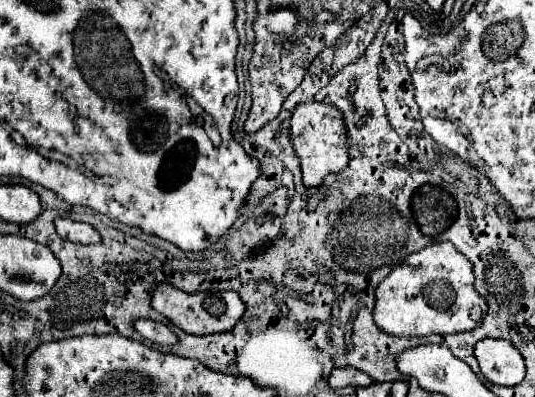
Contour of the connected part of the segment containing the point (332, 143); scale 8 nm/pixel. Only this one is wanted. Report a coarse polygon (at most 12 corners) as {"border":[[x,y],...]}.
{"border":[[299,104],[291,140],[303,184],[319,186],[349,164],[341,112]]}

